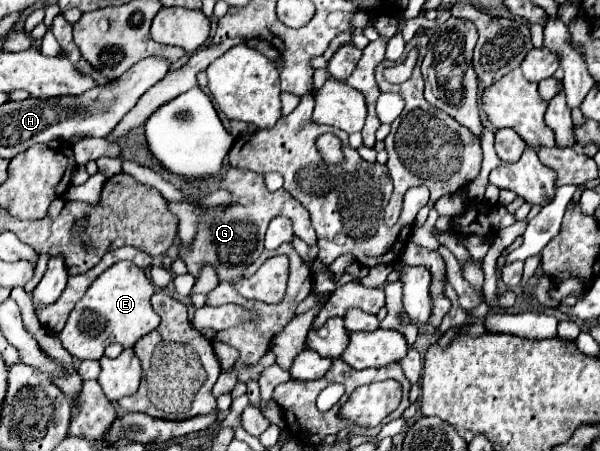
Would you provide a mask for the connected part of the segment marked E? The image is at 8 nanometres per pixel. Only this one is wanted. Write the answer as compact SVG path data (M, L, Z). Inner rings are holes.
M128 260L116 262L92 282L84 298L72 310L64 330L60 332L62 346L70 352L70 356L76 356L80 360L100 360L104 348L112 342L118 342L124 348L132 348L136 340L140 340L160 324L160 316L150 304L152 294L154 286L142 268Z

